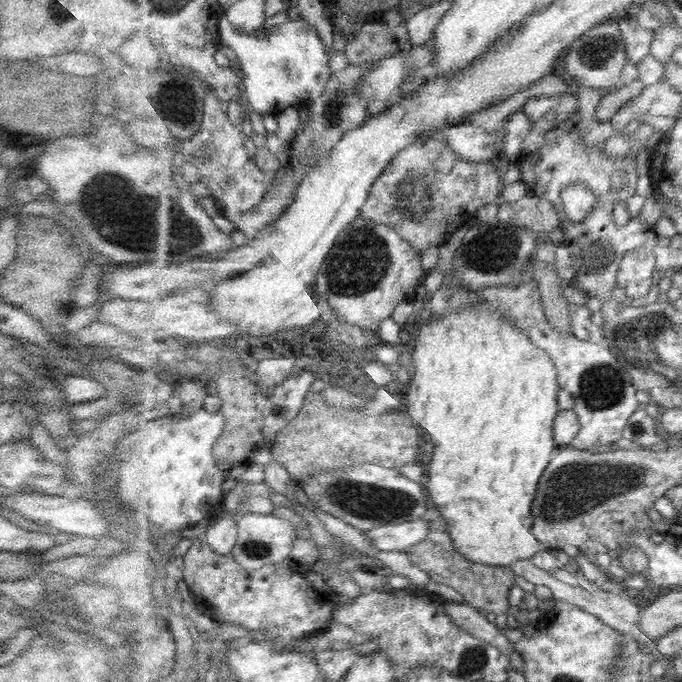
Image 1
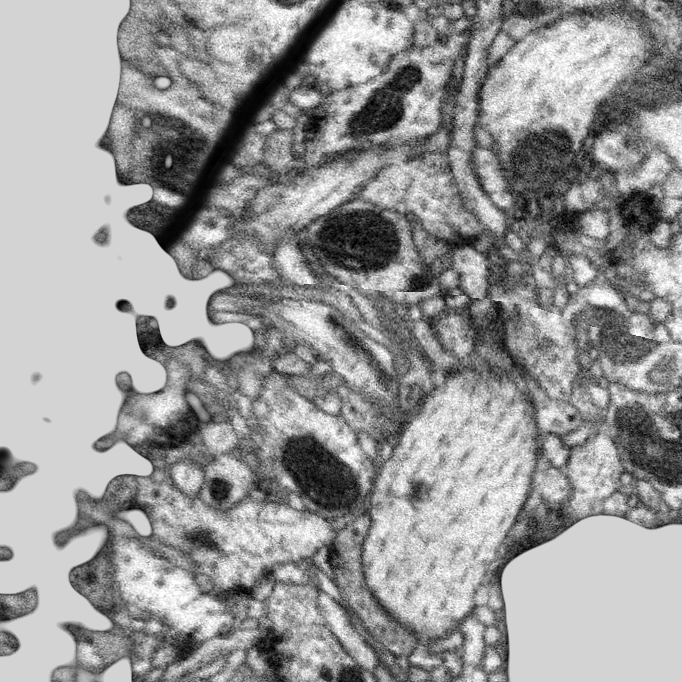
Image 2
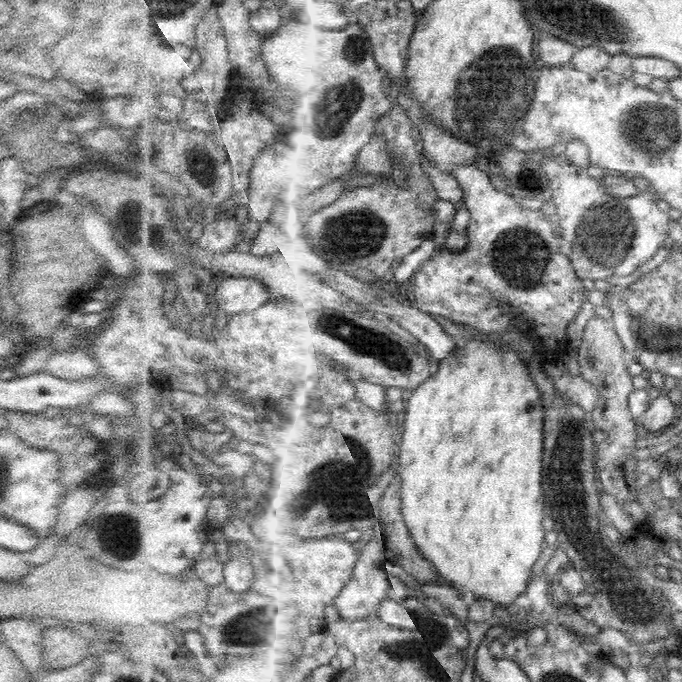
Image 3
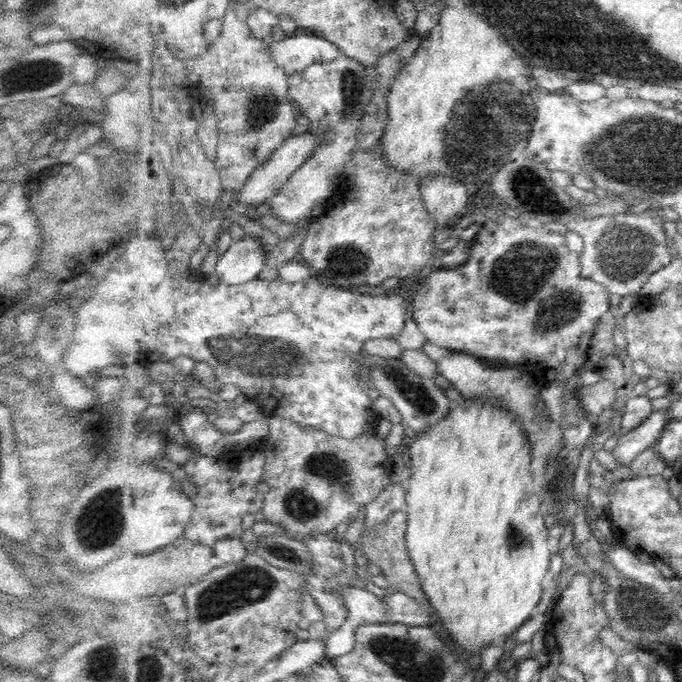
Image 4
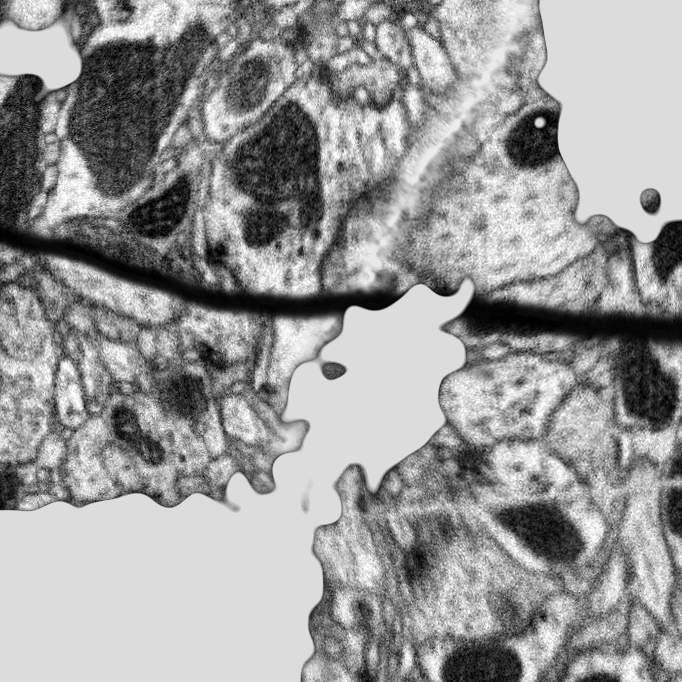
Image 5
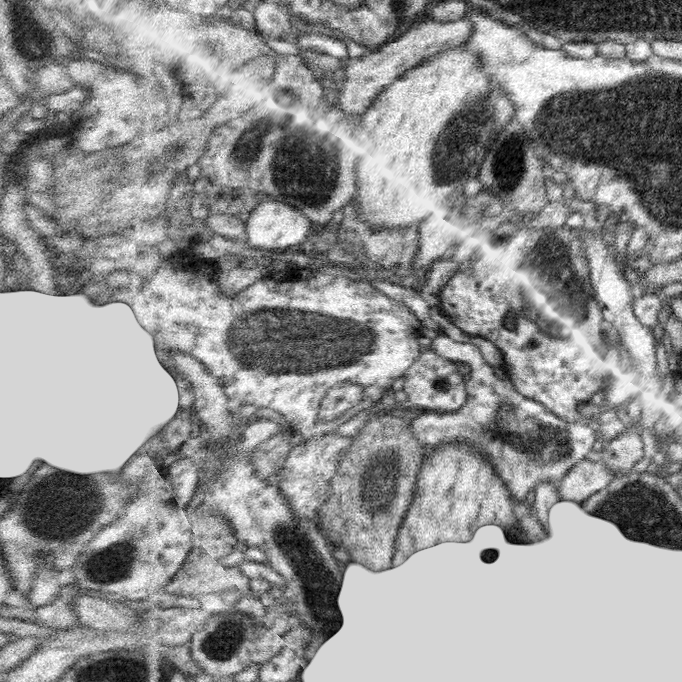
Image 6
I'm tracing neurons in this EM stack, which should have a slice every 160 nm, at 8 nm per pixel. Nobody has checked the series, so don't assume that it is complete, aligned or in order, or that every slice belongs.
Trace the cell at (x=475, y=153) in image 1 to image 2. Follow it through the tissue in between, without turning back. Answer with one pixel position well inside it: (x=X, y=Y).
(x=492, y=179)

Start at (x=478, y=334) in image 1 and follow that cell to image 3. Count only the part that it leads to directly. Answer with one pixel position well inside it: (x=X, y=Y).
(x=470, y=461)

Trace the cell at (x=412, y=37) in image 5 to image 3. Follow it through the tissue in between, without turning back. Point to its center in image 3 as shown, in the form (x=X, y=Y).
(x=663, y=411)

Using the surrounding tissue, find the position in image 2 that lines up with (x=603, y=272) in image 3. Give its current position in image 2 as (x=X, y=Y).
(x=614, y=379)

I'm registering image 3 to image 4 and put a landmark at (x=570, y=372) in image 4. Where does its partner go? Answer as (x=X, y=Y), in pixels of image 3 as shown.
(x=566, y=364)

